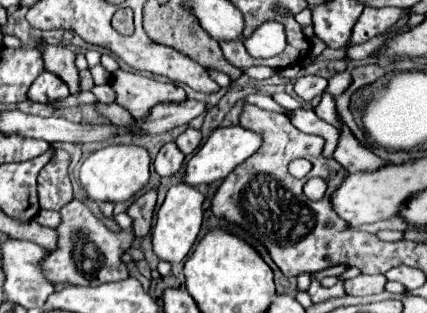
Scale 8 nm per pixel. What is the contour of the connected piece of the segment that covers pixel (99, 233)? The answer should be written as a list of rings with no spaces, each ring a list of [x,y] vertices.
[[[76,199],[68,203],[68,207],[64,207],[64,211],[60,213],[62,213],[62,225],[58,227],[60,245],[44,261],[44,273],[48,275],[48,279],[52,279],[54,283],[68,283],[68,285],[100,285],[128,277],[126,265],[122,263],[122,255],[136,239],[132,229],[110,231],[84,203]]]

